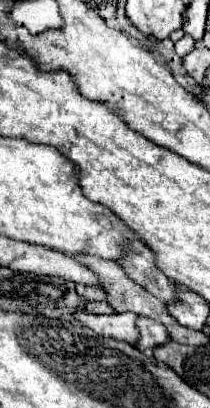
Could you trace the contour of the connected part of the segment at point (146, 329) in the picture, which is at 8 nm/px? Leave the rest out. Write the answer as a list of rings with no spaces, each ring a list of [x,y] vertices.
[[[139,317],[137,319],[137,327],[141,331],[141,341],[137,343],[137,347],[143,351],[145,347],[157,347],[157,345],[165,345],[169,341],[169,335],[167,335],[167,329],[153,321],[153,319],[145,319],[145,317]]]

